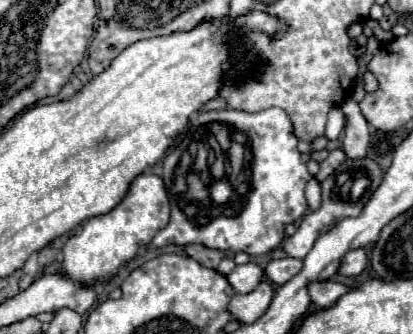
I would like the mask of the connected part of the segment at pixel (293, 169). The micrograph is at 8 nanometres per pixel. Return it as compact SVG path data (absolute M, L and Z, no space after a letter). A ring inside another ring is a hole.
M269 108L263 112L243 112L243 110L211 110L195 113L190 118L190 126L193 130L209 125L213 122L233 124L239 132L247 134L251 138L251 182L249 190L245 194L237 192L229 180L215 180L215 184L209 184L207 194L171 194L171 184L175 180L175 168L179 164L179 148L171 150L163 162L163 180L169 190L171 200L171 222L157 232L157 236L151 240L147 248L161 248L167 244L203 244L213 250L221 252L247 252L249 256L261 256L269 254L281 242L285 240L285 226L293 224L301 216L307 214L307 202L305 202L305 184L311 180L311 174L307 166L301 162L301 152L297 150L297 138L293 134L291 118L281 108ZM211 202L215 206L211 206ZM217 206L233 210L219 210ZM215 210L215 216L207 220L207 224L195 224L191 220L193 212L207 212Z

